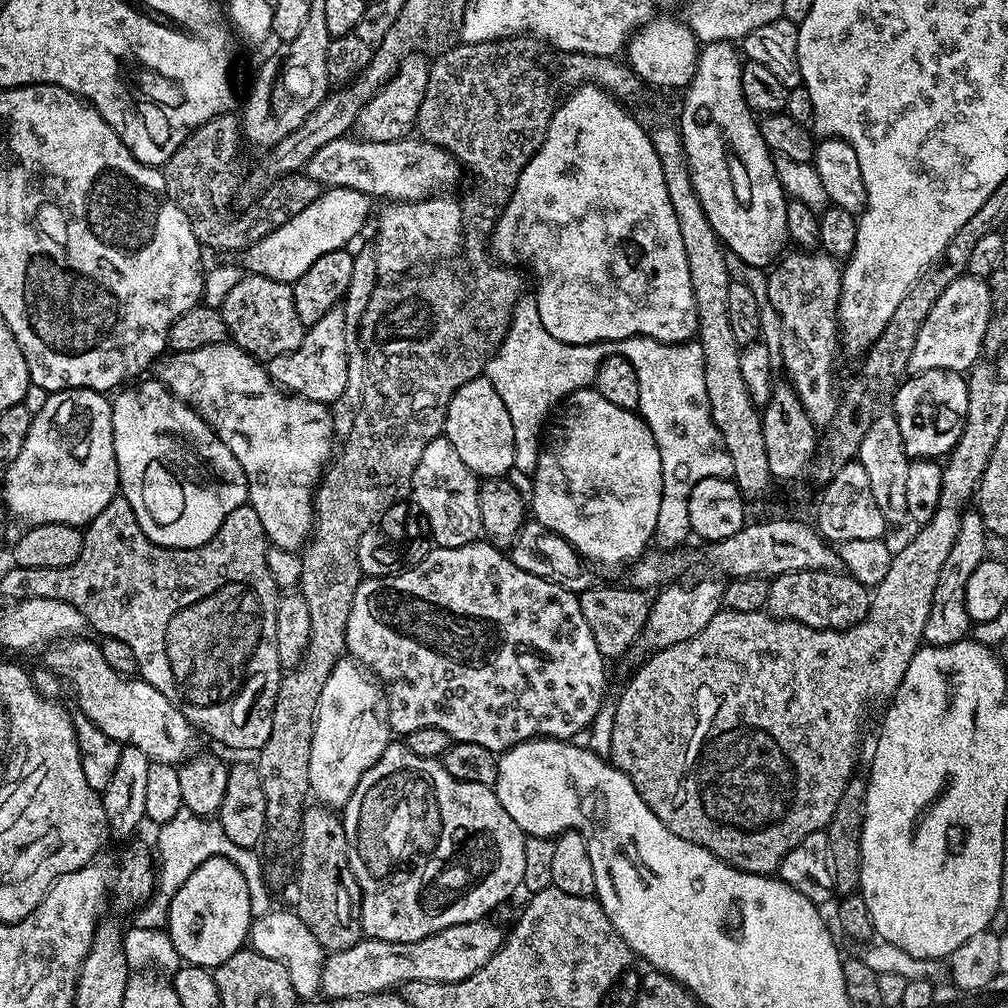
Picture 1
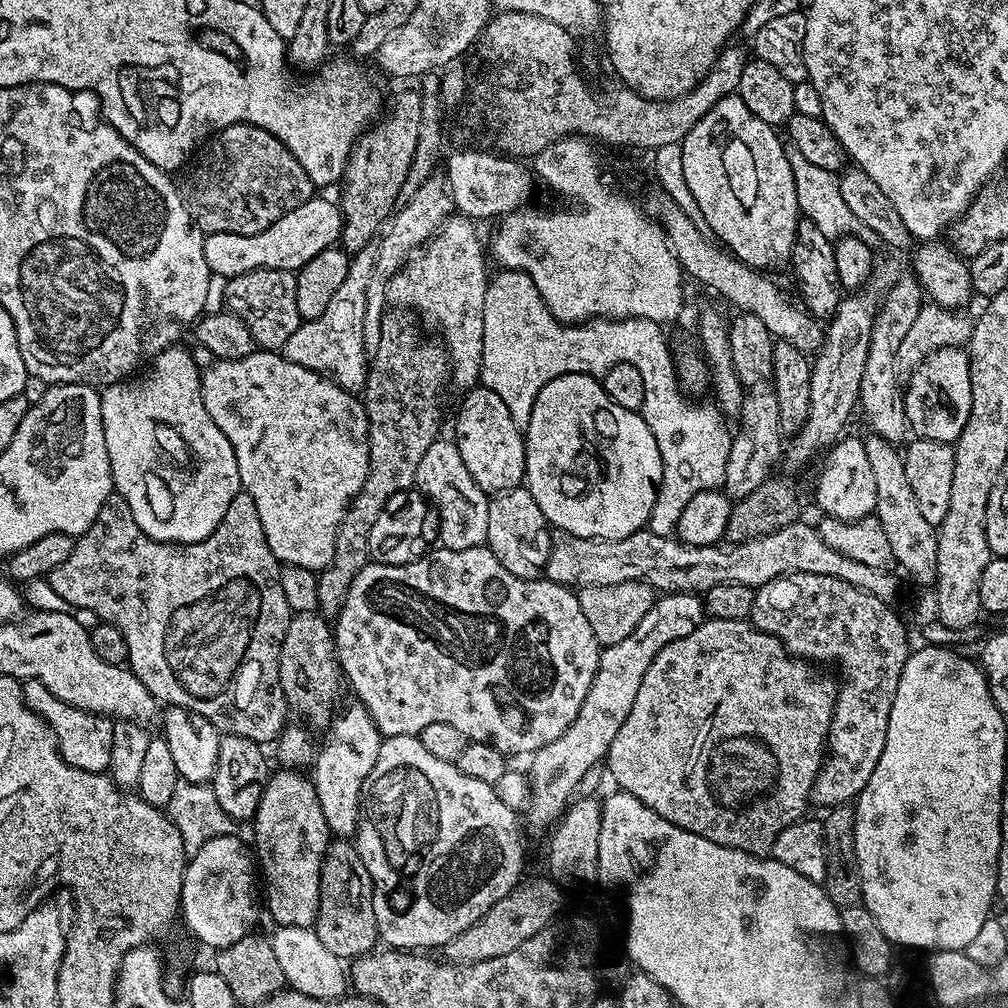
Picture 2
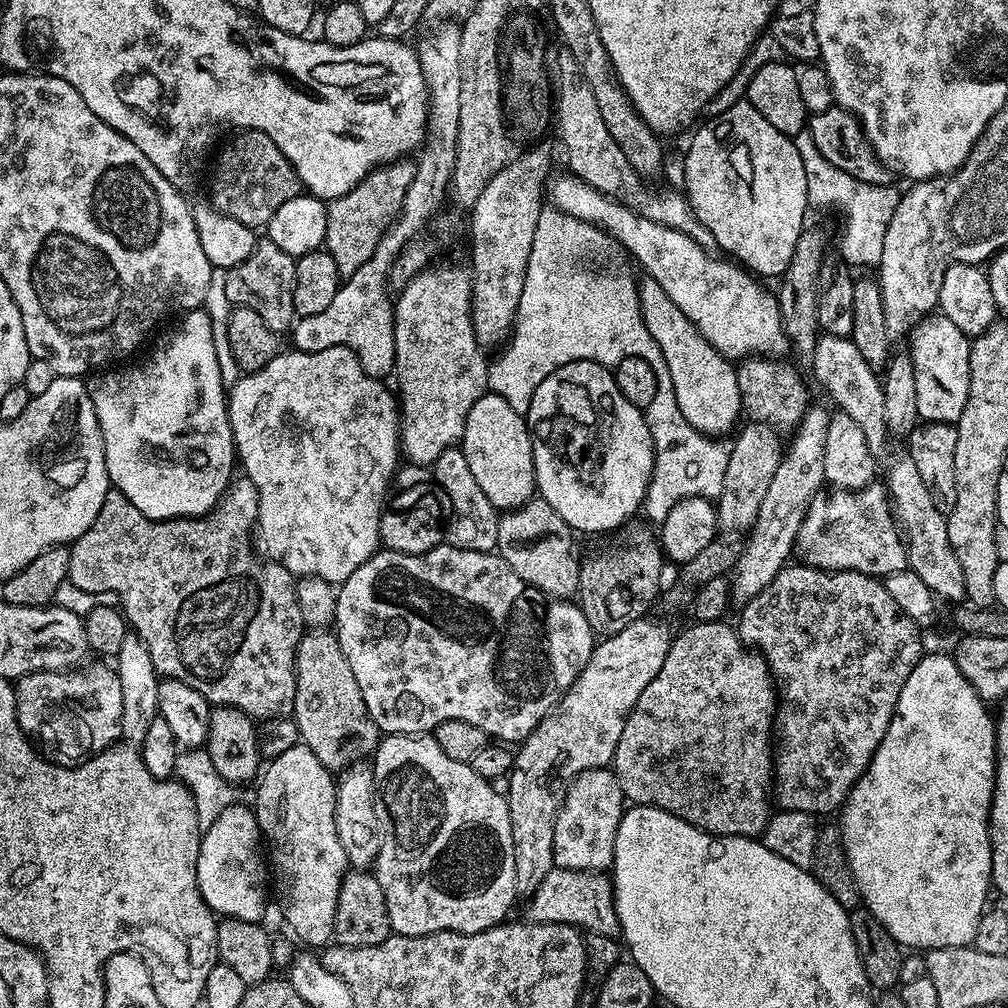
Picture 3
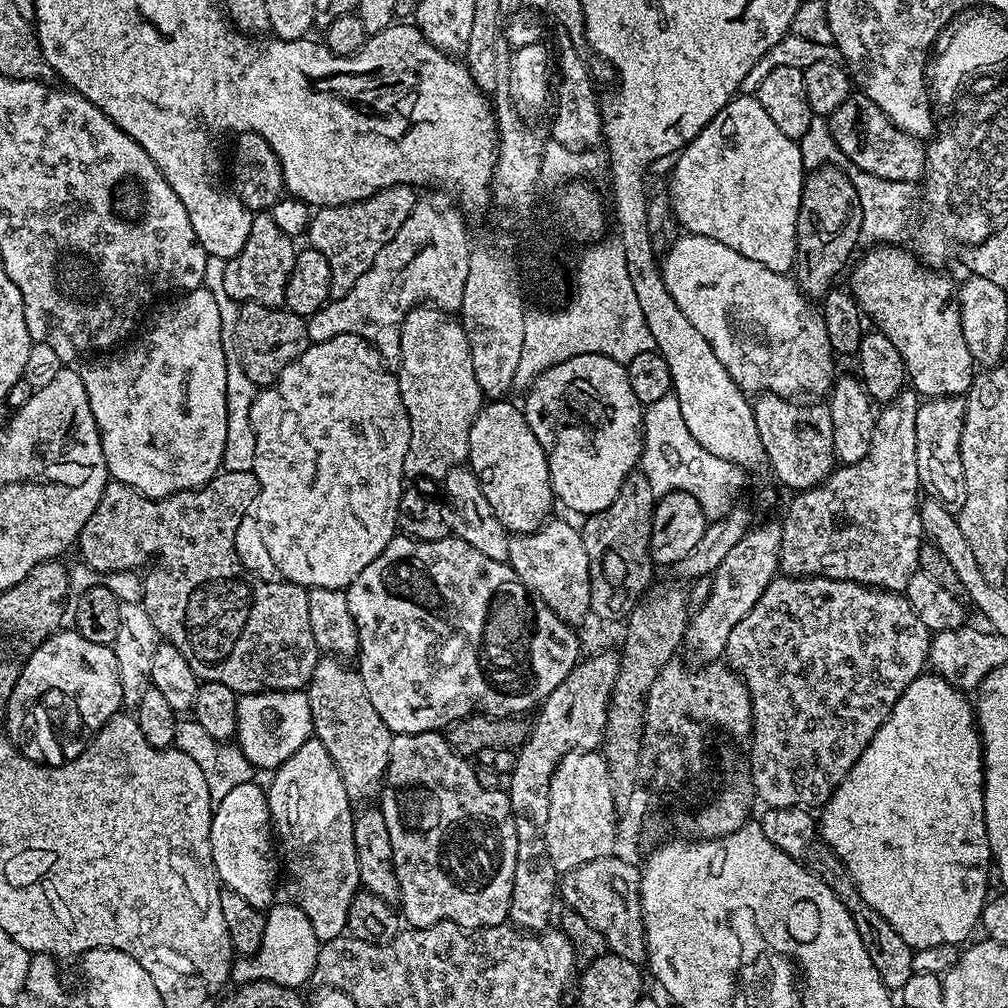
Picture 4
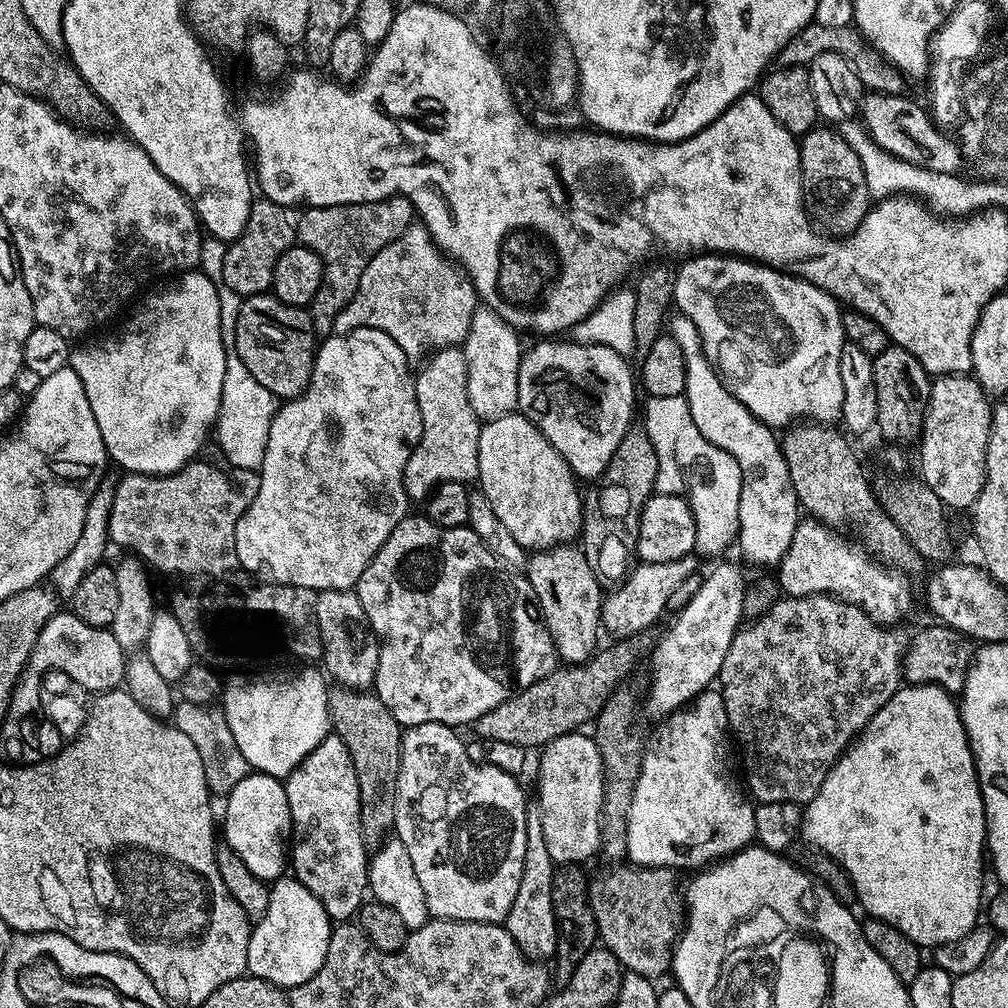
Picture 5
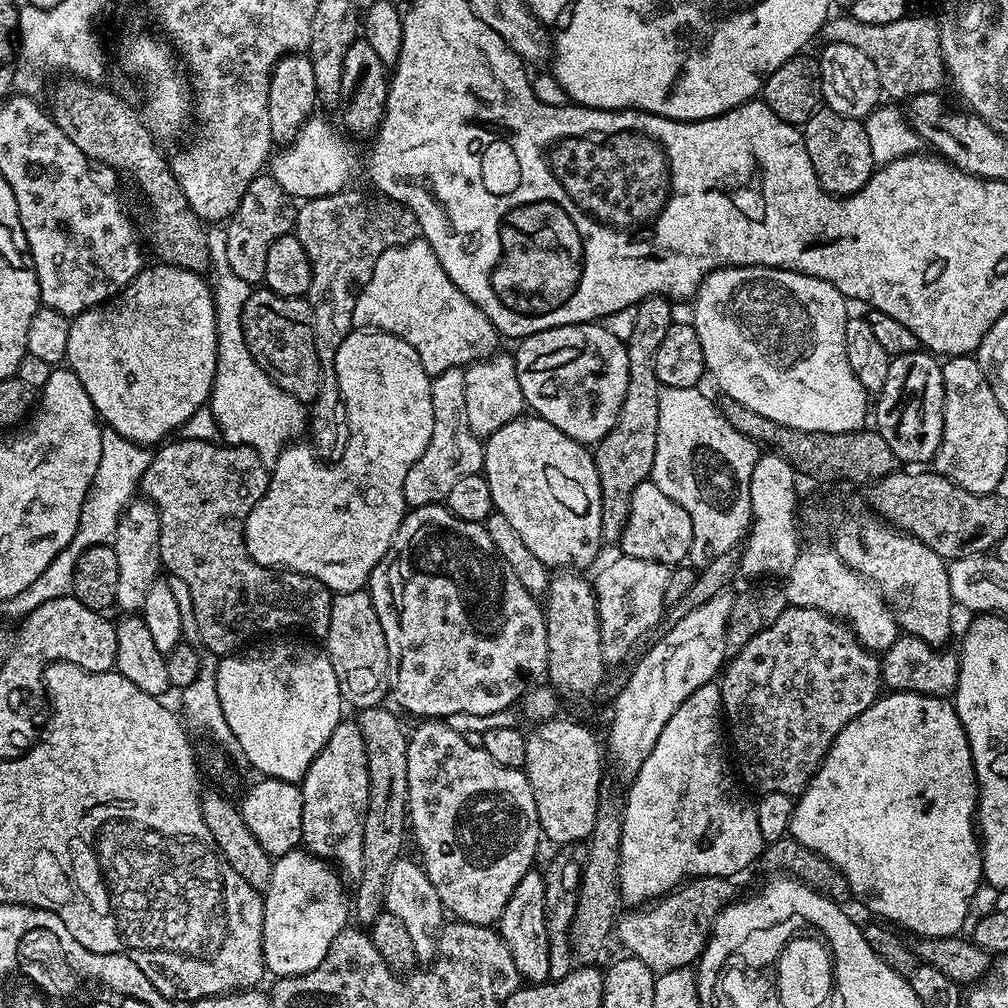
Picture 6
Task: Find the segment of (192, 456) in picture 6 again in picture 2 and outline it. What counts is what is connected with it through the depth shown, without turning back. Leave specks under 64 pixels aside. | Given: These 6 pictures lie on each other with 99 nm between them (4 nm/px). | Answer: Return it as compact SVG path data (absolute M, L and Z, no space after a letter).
M241 490L236 495L234 502L230 502L230 510L226 510L222 522L218 522L216 529L206 538L202 538L202 542L163 544L161 540L150 538L140 529L138 522L134 522L134 514L130 514L130 506L119 494L108 496L106 502L102 502L102 510L98 510L98 518L94 518L92 525L80 536L75 537L75 541L76 545L70 558L66 558L62 566L58 566L49 574L46 584L52 587L52 592L58 599L65 600L69 604L65 604L69 609L85 608L86 611L96 615L97 621L113 624L118 626L118 630L122 630L122 638L126 638L128 651L127 667L142 682L142 686L146 686L148 693L157 702L164 706L189 708L192 712L202 714L202 718L209 720L221 734L250 738L255 744L261 746L271 745L278 740L280 732L283 731L289 719L287 716L290 716L288 699L284 697L278 678L278 658L282 638L286 638L286 630L290 626L294 613L287 605L286 597L282 592L280 581L282 565L266 542L266 534L262 530L262 518L258 518L258 506L254 506L254 498L250 498L248 492Z

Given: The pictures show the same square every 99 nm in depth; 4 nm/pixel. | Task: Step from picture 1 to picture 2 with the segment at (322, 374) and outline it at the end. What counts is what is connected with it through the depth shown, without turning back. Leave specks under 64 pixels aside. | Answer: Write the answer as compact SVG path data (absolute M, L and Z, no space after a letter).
M371 247L351 257L346 279L342 287L334 293L330 306L326 306L318 318L305 320L290 334L284 343L282 355L298 366L304 366L321 374L327 374L336 383L349 390L360 390L368 379L369 357L363 342L363 316L366 314L366 294L368 280L372 276L372 267L376 253Z

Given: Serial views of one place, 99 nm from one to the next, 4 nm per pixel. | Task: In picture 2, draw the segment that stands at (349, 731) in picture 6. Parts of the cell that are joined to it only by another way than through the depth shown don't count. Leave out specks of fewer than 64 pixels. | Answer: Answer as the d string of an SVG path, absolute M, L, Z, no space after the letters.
M277 771L268 777L251 825L256 835L254 856L262 873L263 887L264 884L268 887L266 908L277 925L312 928L320 905L320 871L330 843L326 814L322 814L315 784L303 771Z

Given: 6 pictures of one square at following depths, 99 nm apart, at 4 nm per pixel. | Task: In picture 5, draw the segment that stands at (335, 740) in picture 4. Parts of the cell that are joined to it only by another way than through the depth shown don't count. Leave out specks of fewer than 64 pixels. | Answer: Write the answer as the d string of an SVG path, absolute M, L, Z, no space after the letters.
M341 686L333 687L328 693L328 719L330 721L331 731L338 738L342 738L342 742L346 742L346 750L350 752L350 758L354 764L354 774L357 775L358 780L358 798L360 799L360 829L364 835L365 845L379 845L393 831L396 823L396 819L394 818L394 794L396 793L396 779L398 778L398 770L400 769L400 737L402 735L402 725L390 714L390 710L386 710L386 706L382 706L382 702L371 691Z

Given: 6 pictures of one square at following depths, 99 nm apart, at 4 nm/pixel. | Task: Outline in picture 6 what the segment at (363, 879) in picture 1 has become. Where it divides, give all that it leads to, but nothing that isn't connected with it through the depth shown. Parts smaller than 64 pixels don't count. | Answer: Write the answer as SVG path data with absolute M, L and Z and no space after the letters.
M428 718L416 729L411 729L408 738L408 761L406 762L406 778L408 779L408 822L410 825L410 836L416 839L416 844L420 847L419 863L424 869L424 873L430 878L434 890L438 890L438 898L444 904L445 913L452 912L457 921L465 924L486 924L495 925L499 921L502 910L506 902L510 902L510 894L514 894L514 886L522 882L522 874L533 871L536 860L536 851L542 845L542 833L538 822L538 806L534 806L534 790L530 790L528 775L518 768L507 768L498 766L490 754L486 754L483 746L471 744L467 735L460 735L445 724L440 718Z

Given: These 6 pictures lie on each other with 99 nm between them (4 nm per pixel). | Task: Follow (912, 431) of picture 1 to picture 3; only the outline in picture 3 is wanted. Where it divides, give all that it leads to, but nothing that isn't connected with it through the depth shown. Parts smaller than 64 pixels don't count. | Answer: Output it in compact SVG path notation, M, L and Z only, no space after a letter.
M943 314L924 316L907 337L907 351L914 362L914 386L918 394L918 417L929 424L955 424L966 406L970 390L969 337Z

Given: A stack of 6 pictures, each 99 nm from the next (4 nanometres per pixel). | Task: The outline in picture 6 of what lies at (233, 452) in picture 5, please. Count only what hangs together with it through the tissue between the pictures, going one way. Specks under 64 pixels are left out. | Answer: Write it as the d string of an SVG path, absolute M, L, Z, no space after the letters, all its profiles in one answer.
M227 227L208 228L208 249L210 250L211 275L216 275L212 284L212 296L216 299L216 369L212 383L210 409L216 424L220 427L223 443L241 444L253 448L269 466L276 463L284 449L293 443L300 431L306 428L306 408L294 399L286 390L282 390L258 366L254 354L246 346L242 330L242 310L246 298L250 298L253 289L230 266L230 257L226 255Z

